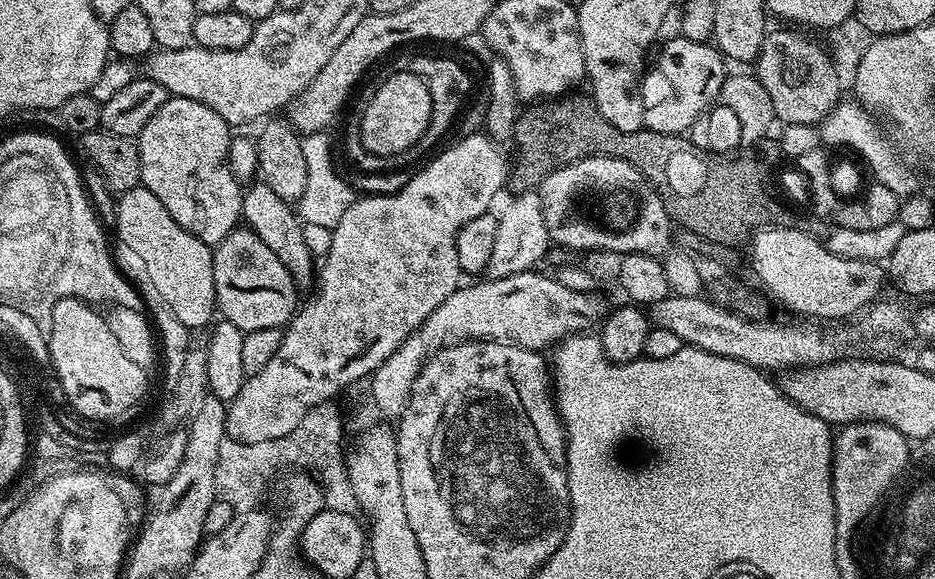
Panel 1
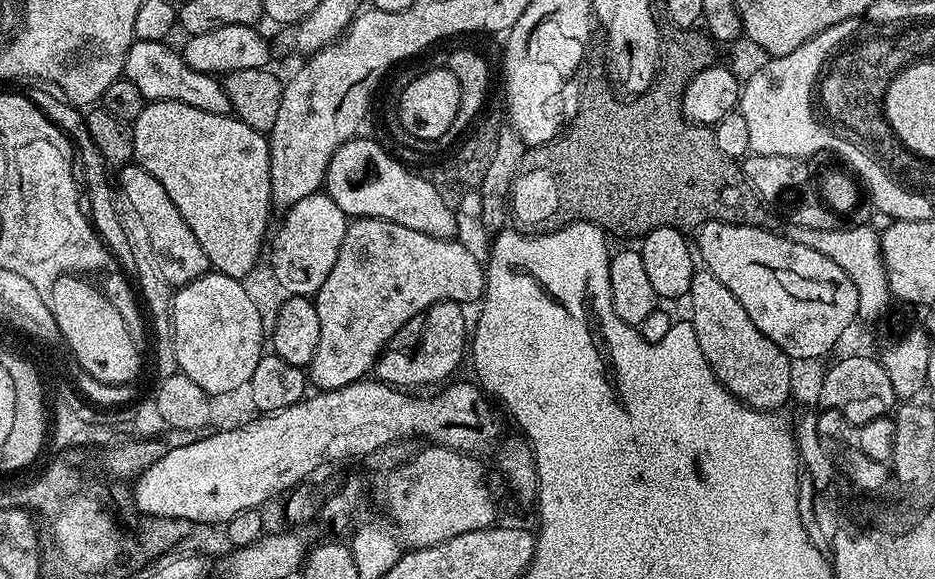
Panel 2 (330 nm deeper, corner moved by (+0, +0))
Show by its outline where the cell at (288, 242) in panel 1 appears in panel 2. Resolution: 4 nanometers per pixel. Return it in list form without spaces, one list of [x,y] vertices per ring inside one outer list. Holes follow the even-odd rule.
[[[162,40],[133,42],[126,54],[123,79],[134,82],[134,86],[142,90],[145,101],[186,102],[186,106],[194,106],[197,110],[206,110],[210,114],[229,115],[232,112],[232,103],[230,98],[226,98],[223,83],[216,76],[194,70],[177,49],[175,52],[174,49],[167,48],[168,46]]]

